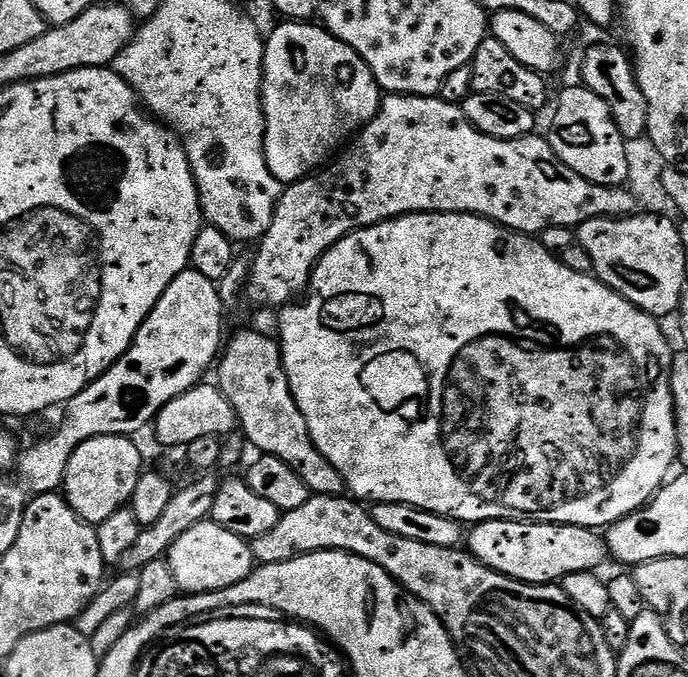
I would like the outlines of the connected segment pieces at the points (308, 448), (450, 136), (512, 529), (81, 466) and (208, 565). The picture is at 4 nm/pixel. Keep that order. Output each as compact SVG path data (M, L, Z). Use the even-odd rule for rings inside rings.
M253 330L240 332L229 344L227 341L223 345L222 355L214 368L215 372L214 380L220 393L230 402L230 406L234 406L239 431L244 431L245 438L257 448L257 453L286 462L286 466L290 466L294 474L298 474L298 478L306 482L309 493L317 496L339 496L345 491L344 479L338 474L338 470L334 470L334 466L330 466L330 462L326 462L326 458L316 449L310 438L306 418L302 418L302 410L298 410L298 402L292 397L284 369L284 359L280 356L277 341L263 337Z
M385 95L383 99L381 99L380 109L377 110L375 118L360 129L355 139L339 153L339 156L340 161L338 161L336 165L333 163L331 166L325 167L319 175L313 174L305 176L304 179L298 181L298 183L287 185L287 187L283 189L280 200L276 203L274 218L270 222L266 234L261 236L258 241L258 247L260 247L260 249L257 250L256 257L250 260L246 296L249 296L249 298L256 303L256 306L267 306L269 309L276 310L281 306L287 306L293 303L293 301L299 297L296 295L298 295L300 291L303 293L305 289L309 287L313 268L315 268L317 262L324 257L325 252L327 252L333 244L337 244L343 236L348 236L350 233L359 230L359 228L369 228L375 224L381 224L383 220L395 220L397 216L410 216L414 212L469 212L471 216L482 216L484 219L492 220L495 224L500 224L503 228L510 228L514 232L539 234L544 232L547 228L553 228L554 226L562 226L563 228L575 230L588 220L602 218L603 216L631 216L638 208L627 187L603 188L601 184L590 182L586 178L582 178L582 174L570 170L570 166L566 166L566 162L562 162L558 158L558 154L554 154L554 150L548 145L547 139L545 139L543 135L533 134L530 136L523 136L522 138L514 138L513 140L490 138L486 134L482 134L468 119L466 119L461 105L451 104L445 100L441 100L439 95Z
M484 520L467 533L467 551L480 564L524 584L556 584L564 577L579 572L596 572L603 560L609 559L608 549L599 531L569 524L523 524L517 520Z
M99 436L82 442L74 454L70 454L62 495L74 514L78 514L78 518L90 525L99 526L106 522L106 518L110 518L110 514L131 501L134 486L138 486L138 478L146 468L144 456L136 442L127 436Z
M211 518L190 526L190 530L170 546L166 559L170 570L174 570L174 582L178 582L181 593L190 596L226 590L226 586L242 582L254 567L251 543L243 536L218 526Z

